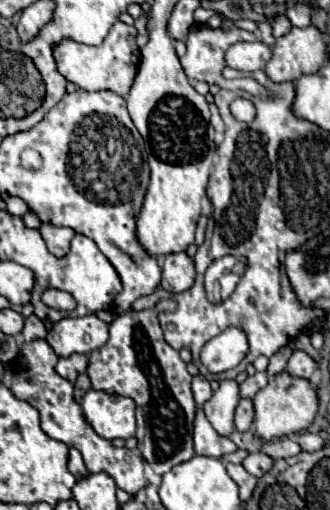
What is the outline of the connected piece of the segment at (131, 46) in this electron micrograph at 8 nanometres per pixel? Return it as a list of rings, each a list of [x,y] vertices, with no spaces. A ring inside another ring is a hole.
[[[115,21],[109,35],[103,39],[101,45],[83,45],[73,39],[61,39],[59,43],[53,45],[53,57],[57,63],[57,71],[77,87],[85,91],[99,91],[99,89],[109,89],[115,91],[117,95],[127,95],[131,89],[131,83],[137,75],[137,65],[139,53],[137,43],[137,29],[133,25],[125,25],[121,21]]]

